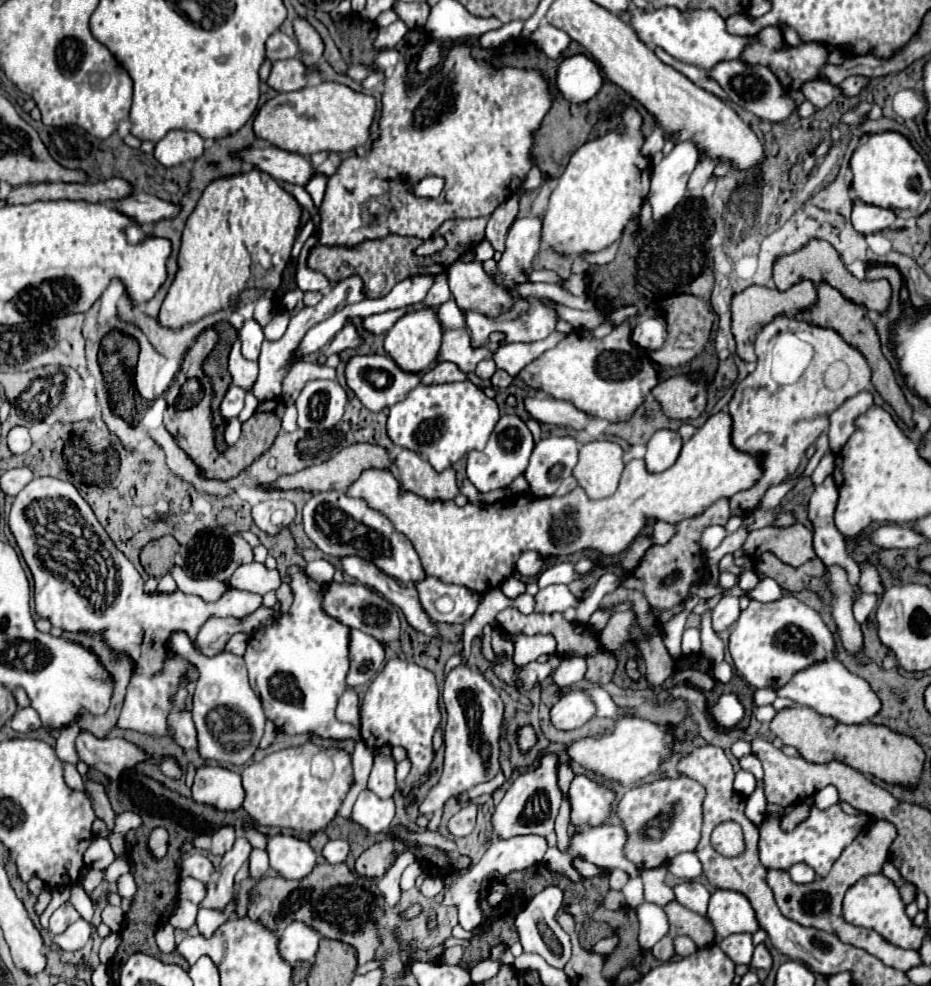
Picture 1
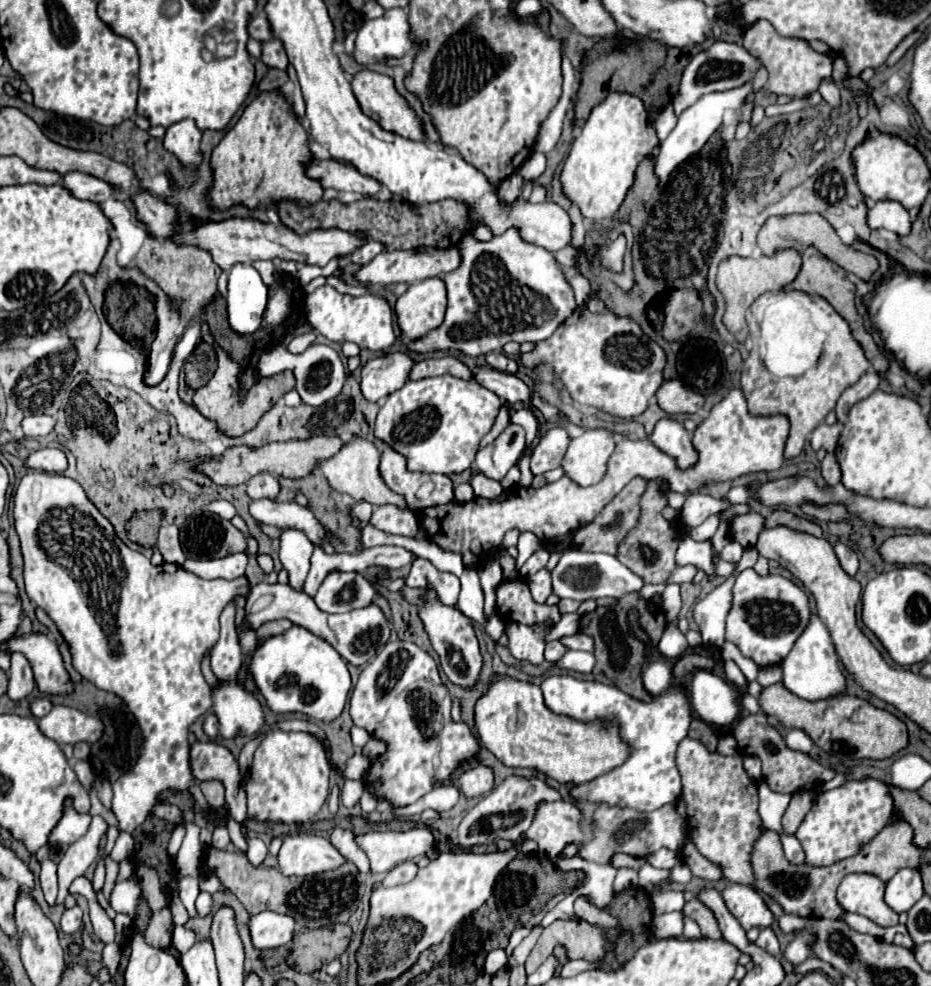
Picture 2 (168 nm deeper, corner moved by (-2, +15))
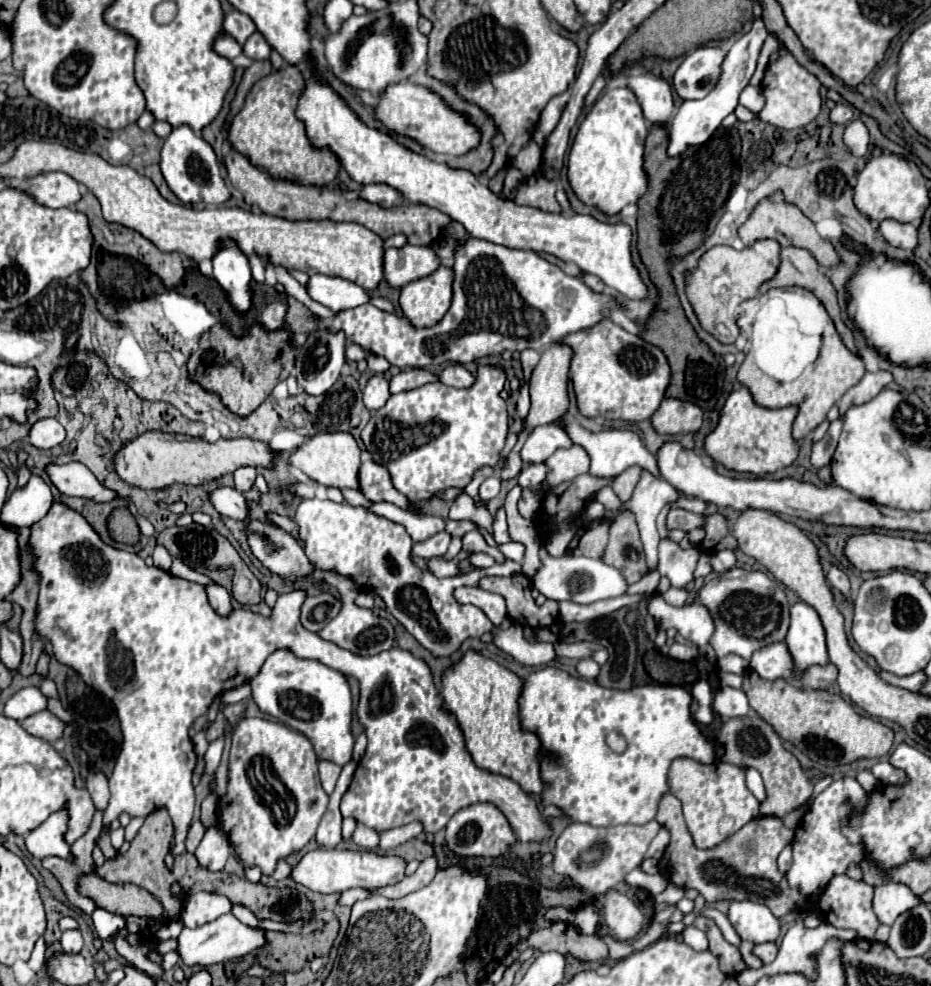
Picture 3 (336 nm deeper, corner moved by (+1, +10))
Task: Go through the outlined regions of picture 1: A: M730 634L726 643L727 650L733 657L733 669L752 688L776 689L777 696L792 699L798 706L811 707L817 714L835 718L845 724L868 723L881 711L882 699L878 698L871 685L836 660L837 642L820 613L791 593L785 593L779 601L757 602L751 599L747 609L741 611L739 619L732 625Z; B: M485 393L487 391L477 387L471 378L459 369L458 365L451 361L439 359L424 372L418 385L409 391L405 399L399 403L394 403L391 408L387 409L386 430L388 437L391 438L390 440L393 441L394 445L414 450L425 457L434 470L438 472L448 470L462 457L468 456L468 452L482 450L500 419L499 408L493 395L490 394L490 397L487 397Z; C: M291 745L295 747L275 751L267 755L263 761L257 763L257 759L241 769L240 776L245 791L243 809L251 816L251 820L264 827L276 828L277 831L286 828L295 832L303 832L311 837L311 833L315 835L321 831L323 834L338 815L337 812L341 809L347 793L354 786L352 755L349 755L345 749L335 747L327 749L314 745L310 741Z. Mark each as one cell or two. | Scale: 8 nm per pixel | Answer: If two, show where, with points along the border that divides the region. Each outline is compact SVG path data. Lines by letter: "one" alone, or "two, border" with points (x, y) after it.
A: two, border (835, 659), (820, 660), (799, 670), (777, 690)
B: two, border (466, 376), (463, 380), (454, 382), (433, 384), (419, 382)
C: one

